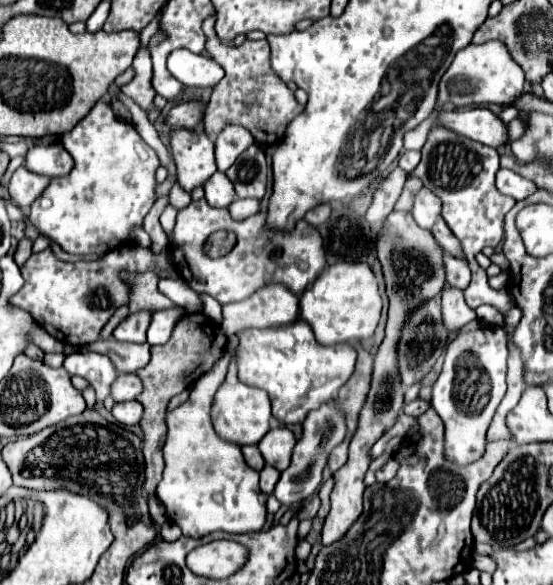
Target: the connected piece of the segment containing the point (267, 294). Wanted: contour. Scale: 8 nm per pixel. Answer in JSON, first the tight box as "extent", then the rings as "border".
{"extent":[223,283,299,337],"border":[[[271,283],[249,299],[223,305],[223,331],[227,337],[249,327],[287,325],[297,319],[299,297],[285,285]]]}

